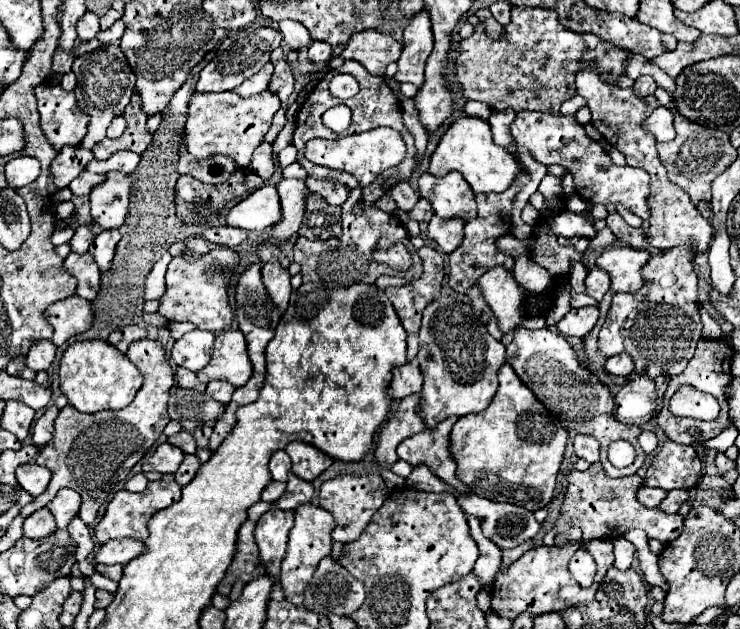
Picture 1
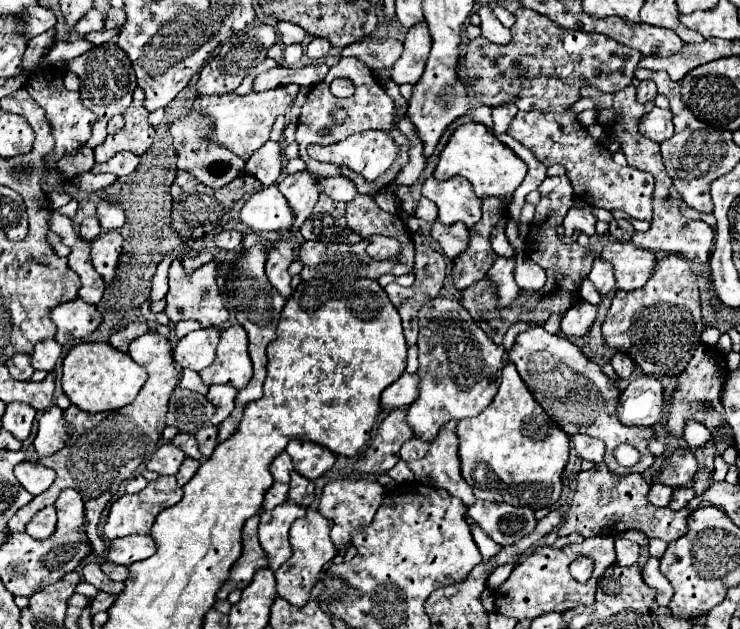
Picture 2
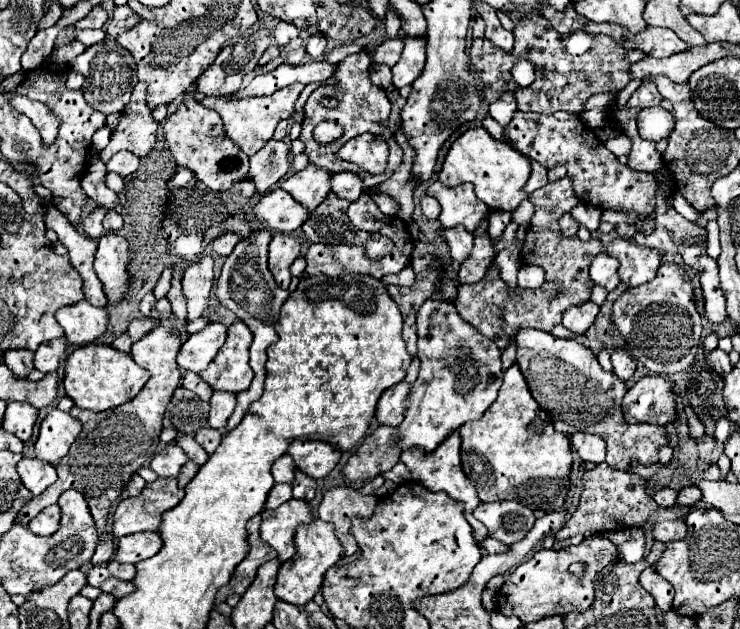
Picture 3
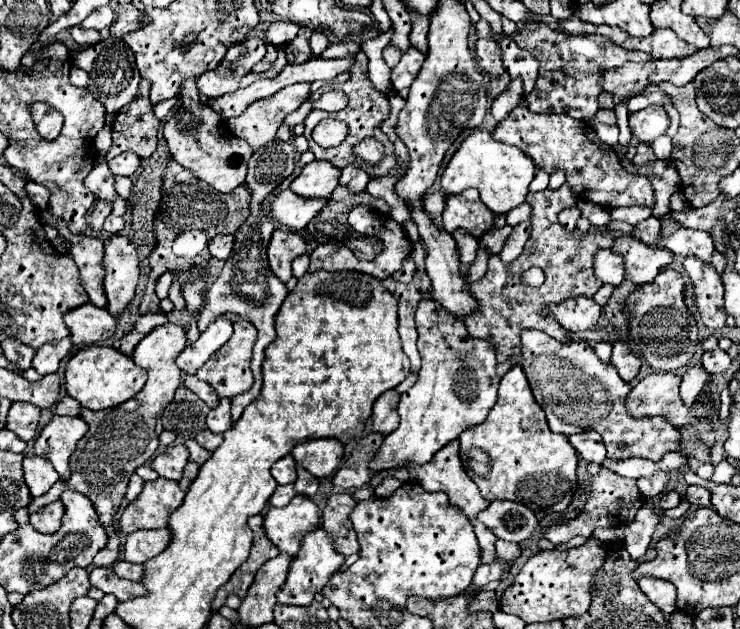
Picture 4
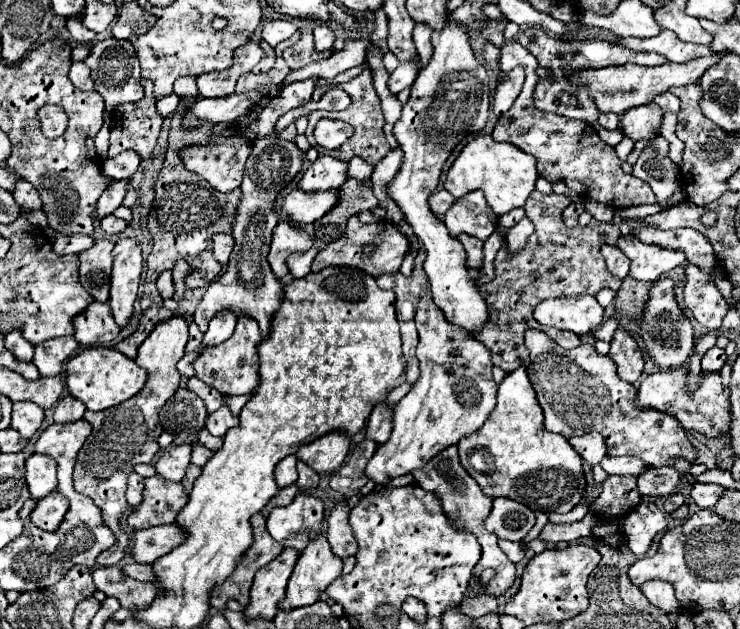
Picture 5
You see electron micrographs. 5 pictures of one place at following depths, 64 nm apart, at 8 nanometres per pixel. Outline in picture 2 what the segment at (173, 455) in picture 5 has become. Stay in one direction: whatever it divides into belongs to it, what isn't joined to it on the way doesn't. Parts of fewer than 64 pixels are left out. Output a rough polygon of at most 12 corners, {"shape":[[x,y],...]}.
{"shape":[[166,442],[146,468],[158,474],[176,474],[186,454]]}

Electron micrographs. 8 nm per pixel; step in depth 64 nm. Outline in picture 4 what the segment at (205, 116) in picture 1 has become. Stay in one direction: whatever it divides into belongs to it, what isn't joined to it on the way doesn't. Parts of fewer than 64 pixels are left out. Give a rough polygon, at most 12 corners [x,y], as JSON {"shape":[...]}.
{"shape":[[308,82],[258,100],[226,124],[254,150],[310,96]]}

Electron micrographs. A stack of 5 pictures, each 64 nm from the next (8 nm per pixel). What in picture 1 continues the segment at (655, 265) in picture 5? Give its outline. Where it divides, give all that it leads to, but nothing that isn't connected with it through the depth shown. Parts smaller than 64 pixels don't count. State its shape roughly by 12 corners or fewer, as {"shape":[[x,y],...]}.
{"shape":[[610,246],[598,268],[610,272],[612,292],[642,288],[650,252]]}

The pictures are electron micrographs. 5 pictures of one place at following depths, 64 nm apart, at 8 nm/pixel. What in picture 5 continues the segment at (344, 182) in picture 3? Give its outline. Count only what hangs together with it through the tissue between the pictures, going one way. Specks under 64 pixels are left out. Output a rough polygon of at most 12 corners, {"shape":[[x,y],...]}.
{"shape":[[354,156],[350,162],[350,176],[366,180],[374,166]]}

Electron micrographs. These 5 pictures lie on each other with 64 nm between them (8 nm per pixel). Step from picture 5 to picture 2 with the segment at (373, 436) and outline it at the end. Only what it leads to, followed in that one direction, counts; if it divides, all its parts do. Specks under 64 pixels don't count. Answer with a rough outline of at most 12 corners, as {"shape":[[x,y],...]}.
{"shape":[[402,374],[382,392],[382,412],[408,408],[418,374]]}

